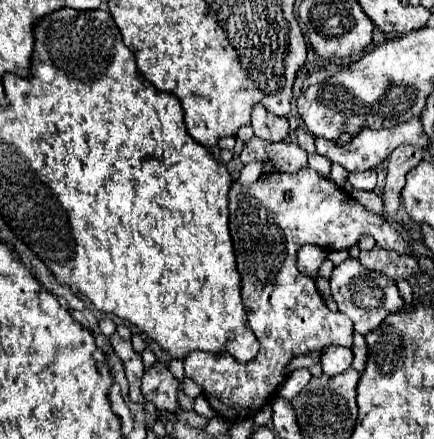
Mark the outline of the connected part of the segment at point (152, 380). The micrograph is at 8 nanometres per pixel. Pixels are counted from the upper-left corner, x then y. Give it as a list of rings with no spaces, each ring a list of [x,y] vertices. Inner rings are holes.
[[[156,362],[150,370],[144,372],[142,378],[142,396],[152,402],[158,410],[166,410],[166,412],[180,412],[180,404],[178,404],[178,384],[176,378],[170,374],[168,366],[162,362]]]

